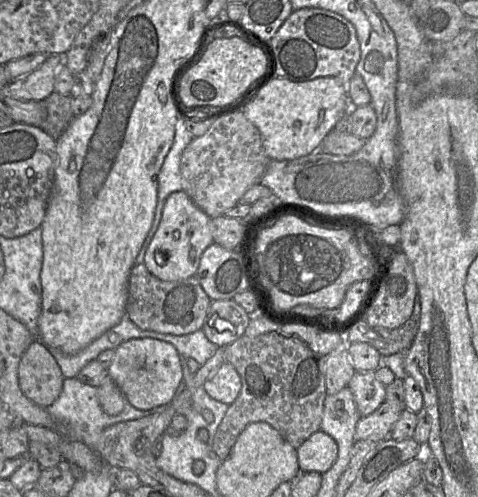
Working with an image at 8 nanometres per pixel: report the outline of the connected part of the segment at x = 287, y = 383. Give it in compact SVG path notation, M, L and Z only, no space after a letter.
M273 331L265 334L261 334L255 337L248 337L245 335L242 335L240 338L232 342L231 344L225 346L225 347L219 347L224 348L224 355L225 355L225 361L231 363L239 373L241 377L242 387L239 396L237 399L229 406L227 409L219 427L217 428L216 434L214 436L213 440L213 451L218 456L218 458L221 461L224 461L230 454L238 436L243 431L243 429L250 423L254 422L267 422L272 427L274 427L277 431L280 432L280 434L295 448L298 449L305 440L307 440L313 433L321 430L321 423L323 418L323 412L324 412L324 401L327 396L326 393L326 379L325 379L325 357L321 356L312 350L310 350L308 347L302 345L298 341L294 339L287 338L280 334L278 331Z

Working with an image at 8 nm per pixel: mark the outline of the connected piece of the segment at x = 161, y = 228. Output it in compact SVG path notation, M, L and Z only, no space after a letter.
M185 191L172 192L166 199L158 228L145 253L144 264L148 271L163 281L195 275L203 252L213 243L210 220Z

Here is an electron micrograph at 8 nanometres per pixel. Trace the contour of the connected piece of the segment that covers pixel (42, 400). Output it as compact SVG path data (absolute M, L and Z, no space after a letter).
M34 340L21 356L18 366L18 382L23 394L47 408L59 397L64 379L48 347Z

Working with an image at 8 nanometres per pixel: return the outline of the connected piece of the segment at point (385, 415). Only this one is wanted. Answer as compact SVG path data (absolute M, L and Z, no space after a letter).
M385 401L377 410L362 417L356 427L355 441L383 441L390 436L393 426L398 421L404 405Z

